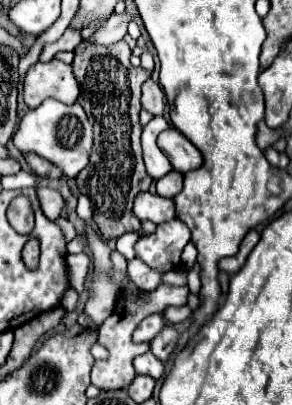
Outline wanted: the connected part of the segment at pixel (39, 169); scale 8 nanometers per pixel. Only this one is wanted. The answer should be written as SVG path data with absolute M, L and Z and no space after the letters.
M24 153L24 159L38 177L62 177L62 173L56 165L52 165L50 161L46 161L44 157L40 157L36 153Z

